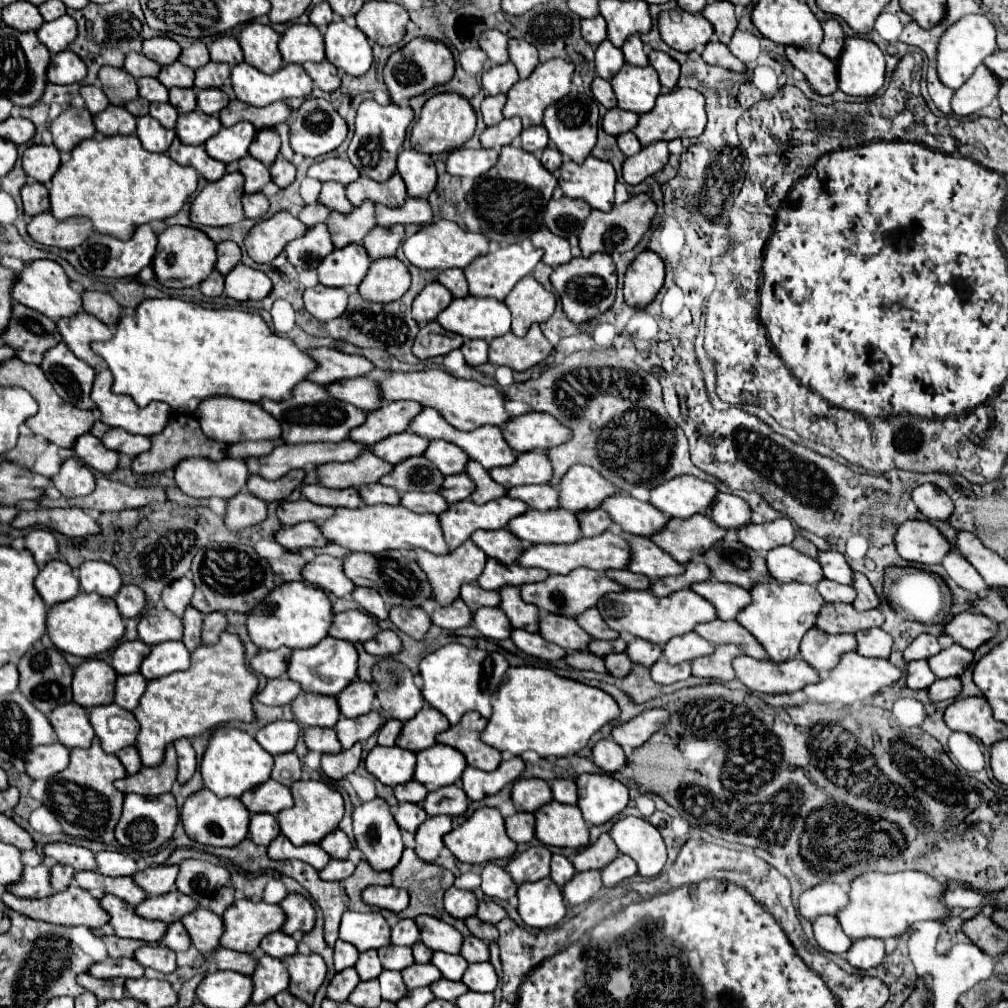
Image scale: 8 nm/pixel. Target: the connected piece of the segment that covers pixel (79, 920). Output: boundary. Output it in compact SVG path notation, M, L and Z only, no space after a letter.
M72 884L72 888L68 888L68 892L58 892L56 896L50 896L48 900L18 898L18 896L14 896L12 892L4 892L4 894L2 894L2 902L4 902L8 908L12 908L12 910L16 910L16 912L20 912L20 914L32 918L32 920L42 920L42 922L52 922L52 924L62 924L62 926L100 928L100 926L108 924L108 920L110 920L108 912L100 906L100 900L96 900L88 890L84 890L84 888L80 888L80 886L74 886L74 884Z

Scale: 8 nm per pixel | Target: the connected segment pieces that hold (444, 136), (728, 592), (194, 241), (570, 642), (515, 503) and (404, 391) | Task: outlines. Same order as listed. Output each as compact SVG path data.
M442 92L434 94L426 100L420 118L414 122L410 132L410 142L414 150L420 150L424 154L440 154L440 152L452 152L460 146L464 146L476 128L476 114L470 102L456 94L456 92Z
M708 580L708 584L694 584L692 590L714 604L720 620L736 620L738 612L744 610L752 600L748 590L724 582Z
M168 226L158 234L158 248L152 262L154 274L162 286L168 288L190 288L200 284L216 264L216 244L200 230L190 226Z
M548 612L540 618L540 634L544 640L562 646L566 652L588 650L588 644L592 640L592 636L584 632L576 620L566 616L552 616Z
M510 496L492 500L488 504L474 504L470 500L450 504L450 512L440 514L444 538L452 550L464 544L476 530L500 530L512 518L524 514L528 504Z
M424 370L424 372L406 372L406 374L394 372L390 378L378 382L378 386L382 390L382 402L416 400L422 406L438 410L458 430L474 430L484 424L502 428L512 418L504 408L506 394L502 390L472 380L460 380L442 370Z

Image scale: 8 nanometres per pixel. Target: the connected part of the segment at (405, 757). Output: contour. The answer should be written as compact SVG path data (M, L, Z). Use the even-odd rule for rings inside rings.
M376 746L366 756L366 770L386 786L398 786L412 778L416 754L402 748Z

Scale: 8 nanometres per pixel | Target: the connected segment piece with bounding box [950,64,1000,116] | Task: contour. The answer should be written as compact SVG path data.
M980 64L974 70L974 74L954 92L950 102L952 114L968 116L978 112L980 108L988 106L996 98L998 88L1000 88L1000 82L996 80L996 76L992 76L992 72L988 72L988 68Z

